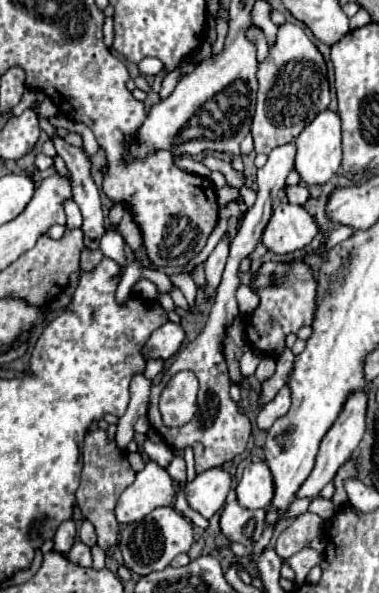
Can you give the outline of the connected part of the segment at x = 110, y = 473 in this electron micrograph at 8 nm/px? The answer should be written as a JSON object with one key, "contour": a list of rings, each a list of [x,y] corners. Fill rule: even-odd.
{"contour":[[[96,429],[88,431],[84,439],[84,449],[82,449],[82,477],[80,477],[80,487],[76,491],[76,503],[82,511],[82,515],[96,527],[98,535],[98,545],[106,551],[116,545],[118,541],[118,521],[114,517],[114,505],[120,497],[120,493],[134,481],[136,473],[132,471],[126,453],[122,453],[114,441],[108,441],[106,431]]]}

